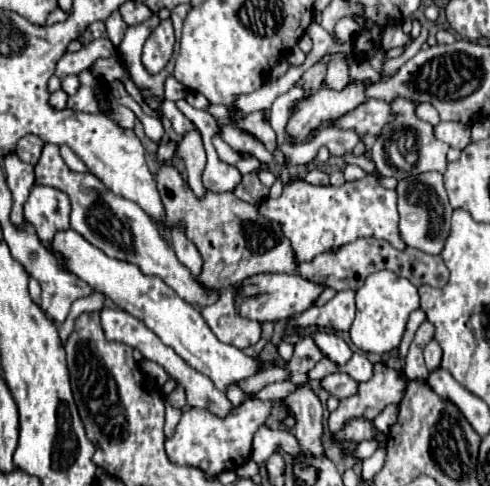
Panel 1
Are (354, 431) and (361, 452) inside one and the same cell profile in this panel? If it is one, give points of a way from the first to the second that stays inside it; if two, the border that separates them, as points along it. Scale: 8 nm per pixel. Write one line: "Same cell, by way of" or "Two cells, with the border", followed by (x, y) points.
Two cells, with the border (359, 443), (361, 443), (363, 440), (368, 440), (375, 437), (381, 441), (380, 447)

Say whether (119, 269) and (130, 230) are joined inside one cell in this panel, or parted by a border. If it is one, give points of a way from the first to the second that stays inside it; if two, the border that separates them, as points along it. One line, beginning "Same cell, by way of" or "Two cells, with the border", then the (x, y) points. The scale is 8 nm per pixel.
Two cells, with the border (74, 230), (81, 234), (87, 242), (100, 248), (110, 257), (136, 264), (141, 269), (141, 272), (144, 272), (146, 275), (158, 276), (171, 288)

